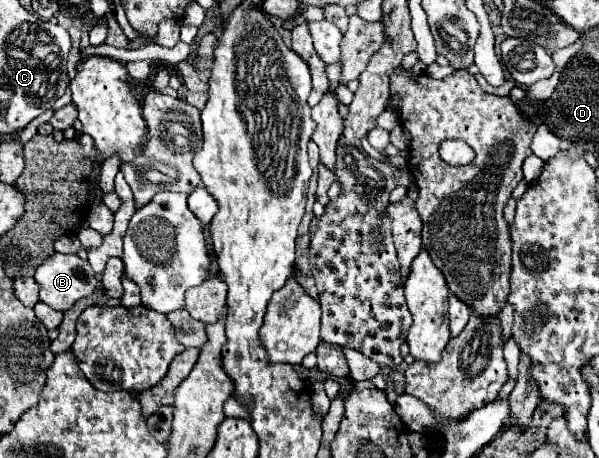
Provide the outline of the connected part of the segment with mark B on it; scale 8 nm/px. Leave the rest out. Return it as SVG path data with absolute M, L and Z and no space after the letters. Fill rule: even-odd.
M58 252L48 256L36 268L34 280L40 284L40 300L58 312L66 312L70 306L74 306L74 302L90 296L94 292L94 288L98 286L96 274L88 260L80 258L78 254L58 254Z

